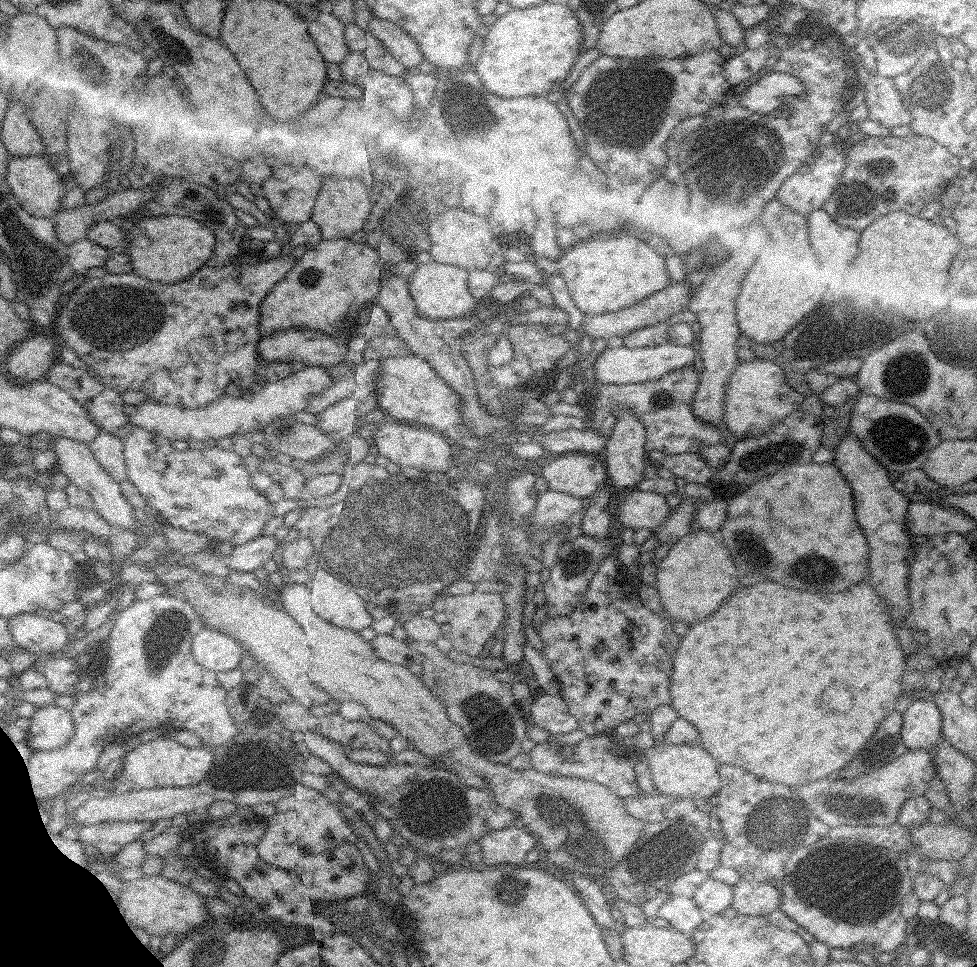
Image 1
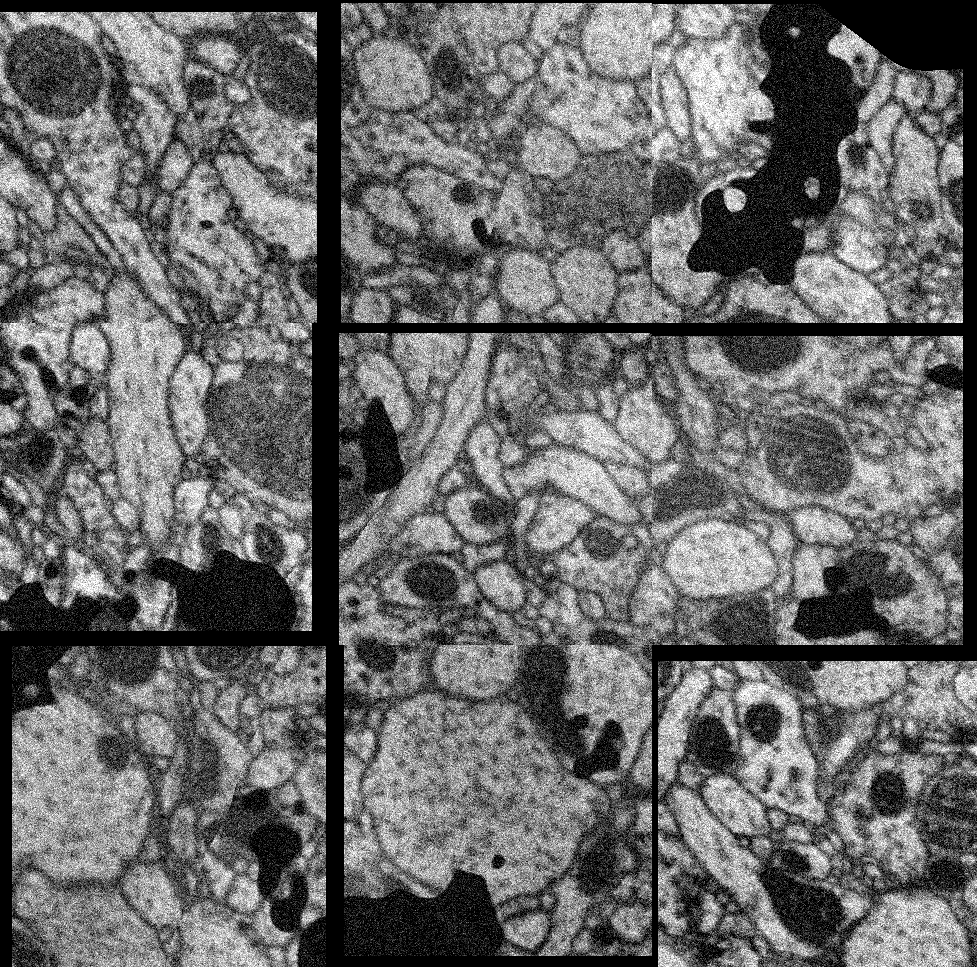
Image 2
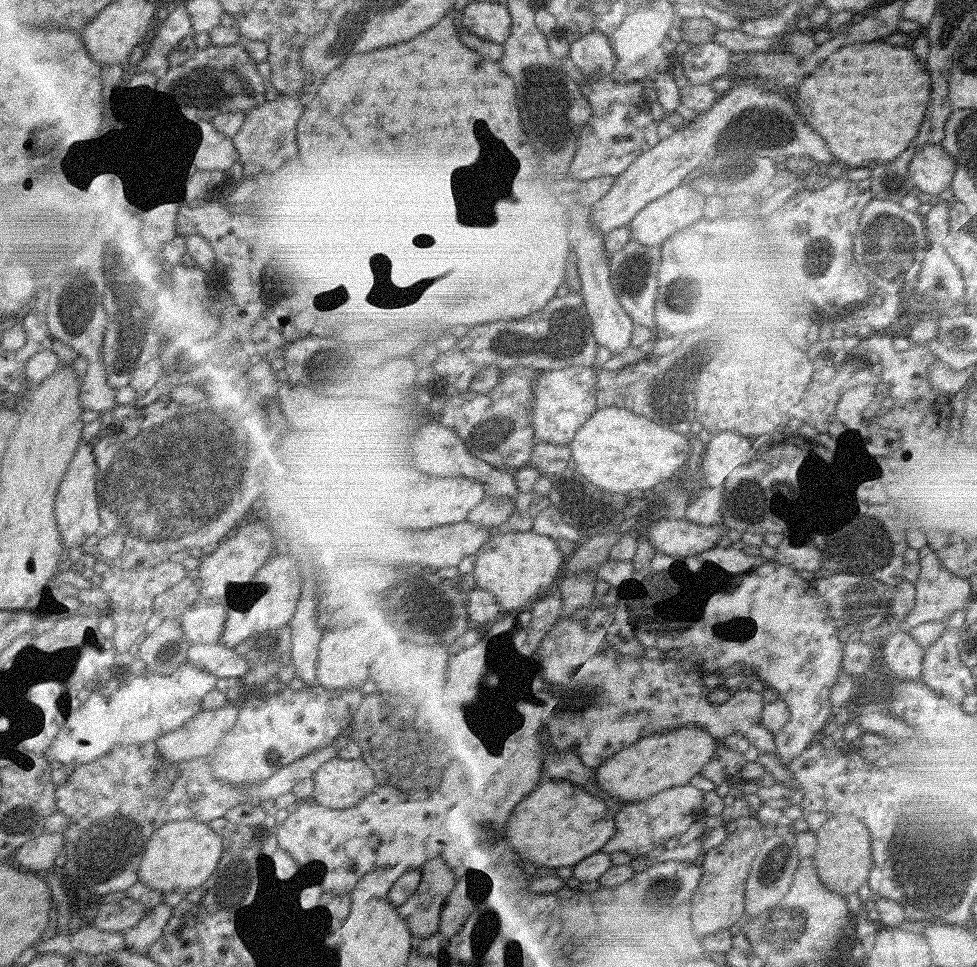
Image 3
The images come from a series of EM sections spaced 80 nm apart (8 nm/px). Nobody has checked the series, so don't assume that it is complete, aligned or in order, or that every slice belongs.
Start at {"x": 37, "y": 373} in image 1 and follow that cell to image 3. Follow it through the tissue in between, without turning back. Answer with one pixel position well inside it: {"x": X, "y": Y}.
{"x": 40, "y": 854}

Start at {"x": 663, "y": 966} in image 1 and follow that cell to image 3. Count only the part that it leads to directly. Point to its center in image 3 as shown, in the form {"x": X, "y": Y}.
{"x": 110, "y": 38}

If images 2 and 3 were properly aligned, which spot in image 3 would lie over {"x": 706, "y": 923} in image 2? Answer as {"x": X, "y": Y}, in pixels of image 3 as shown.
{"x": 667, "y": 92}

